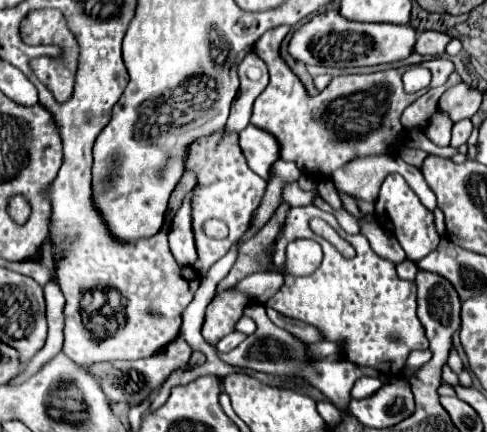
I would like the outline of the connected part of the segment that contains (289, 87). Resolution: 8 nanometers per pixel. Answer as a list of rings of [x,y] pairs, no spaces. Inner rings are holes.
[[[277,26],[273,30],[267,30],[255,44],[255,54],[267,64],[271,80],[253,104],[251,124],[273,132],[275,140],[279,140],[283,146],[279,158],[295,162],[297,168],[307,176],[329,176],[333,170],[341,168],[353,158],[389,154],[399,148],[405,134],[399,118],[409,104],[425,94],[425,90],[415,94],[407,94],[403,90],[401,76],[407,68],[395,68],[375,74],[337,76],[323,92],[311,98],[303,82],[295,76],[295,72],[287,66],[279,52],[281,42],[289,30],[291,26]],[[347,120],[351,120],[351,132],[347,130]]]

